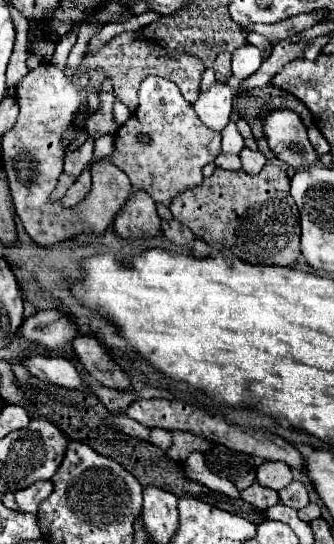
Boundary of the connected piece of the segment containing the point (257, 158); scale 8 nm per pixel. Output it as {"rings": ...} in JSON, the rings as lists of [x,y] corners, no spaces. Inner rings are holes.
{"rings":[[[245,147],[239,155],[241,155],[243,171],[249,173],[249,175],[259,173],[259,171],[265,167],[265,163],[267,163],[267,157],[265,157],[263,153],[259,153],[259,151],[251,151],[251,149],[247,149],[247,147]]]}

